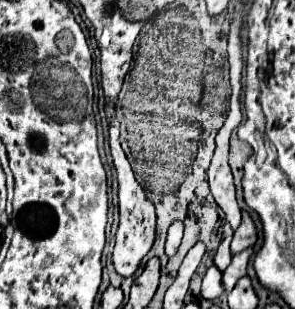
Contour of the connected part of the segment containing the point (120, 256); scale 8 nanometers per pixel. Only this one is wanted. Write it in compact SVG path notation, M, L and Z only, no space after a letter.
M110 119L109 144L112 157L114 157L114 169L118 177L118 211L120 211L120 223L116 229L116 245L112 251L112 265L118 275L130 277L138 269L144 255L150 251L154 243L154 229L156 229L156 211L154 205L146 199L144 189L136 183L136 177L132 173L130 163L126 161L126 154L120 143L120 126L116 119Z

